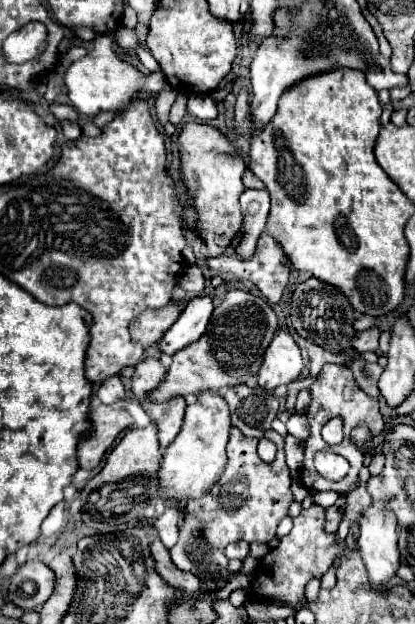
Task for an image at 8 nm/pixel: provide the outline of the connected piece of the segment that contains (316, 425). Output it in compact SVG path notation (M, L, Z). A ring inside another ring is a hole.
M325 364L323 370L319 372L315 384L313 384L309 390L311 390L311 404L309 404L307 412L305 412L305 416L307 416L307 420L309 420L311 430L309 430L309 436L307 436L305 442L303 442L305 462L303 462L301 480L303 480L303 484L305 484L309 490L315 490L315 492L319 492L319 490L347 492L347 490L353 488L353 484L355 484L355 480L357 480L357 476L359 476L359 470L363 468L363 460L365 460L365 456L361 454L361 450L353 450L353 446L349 446L349 430L351 430L357 422L365 422L365 424L371 426L371 430L373 430L375 436L381 434L381 430L383 430L383 426L385 426L385 420L383 420L383 416L381 416L381 412L379 412L379 402L377 402L377 398L367 396L367 394L357 386L357 382L355 382L355 378L353 378L353 372L351 372L347 366L339 366L339 364ZM335 416L341 416L341 418L343 418L343 426L345 426L343 434L347 434L347 438L343 438L339 446L327 446L327 444L323 442L323 438L321 438L321 428L323 428L331 418L335 418ZM319 450L333 450L333 452L341 454L343 458L347 458L347 462L351 464L349 474L347 474L343 480L339 480L339 482L331 482L331 480L327 480L327 478L323 478L323 476L315 470L315 466L313 466L313 456L315 456L315 452L319 452Z

